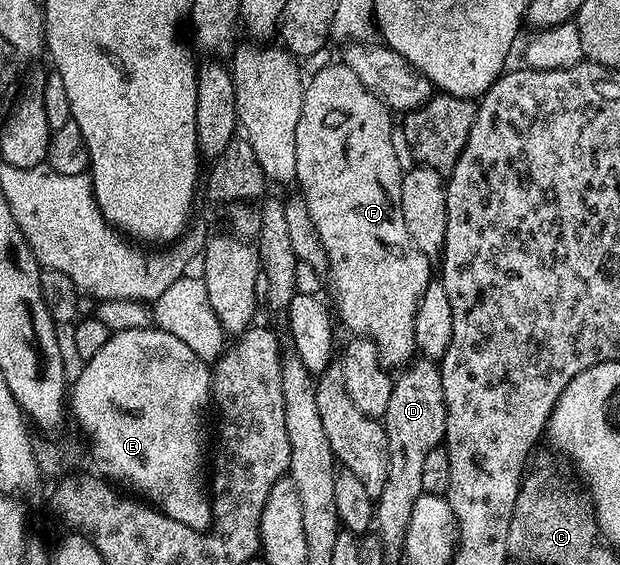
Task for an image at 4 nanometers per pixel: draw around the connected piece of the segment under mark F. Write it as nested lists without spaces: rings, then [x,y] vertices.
[[[331,62],[324,69],[312,74],[307,83],[304,84],[302,114],[298,118],[298,126],[296,127],[295,183],[300,184],[301,190],[304,191],[302,193],[303,202],[308,208],[308,213],[314,222],[316,233],[328,259],[326,271],[328,271],[329,278],[332,279],[332,296],[336,299],[334,312],[339,323],[341,320],[352,331],[353,337],[371,340],[376,345],[376,353],[380,356],[380,362],[385,369],[393,370],[392,368],[396,368],[395,370],[400,370],[417,355],[416,311],[420,308],[424,299],[424,292],[433,279],[434,268],[430,261],[413,246],[410,234],[406,230],[406,222],[402,218],[402,182],[400,181],[402,167],[400,168],[400,160],[396,157],[396,144],[392,141],[392,119],[394,119],[393,113],[384,107],[382,101],[369,88],[362,86],[358,74],[354,74],[354,70],[350,70],[347,64]]]

